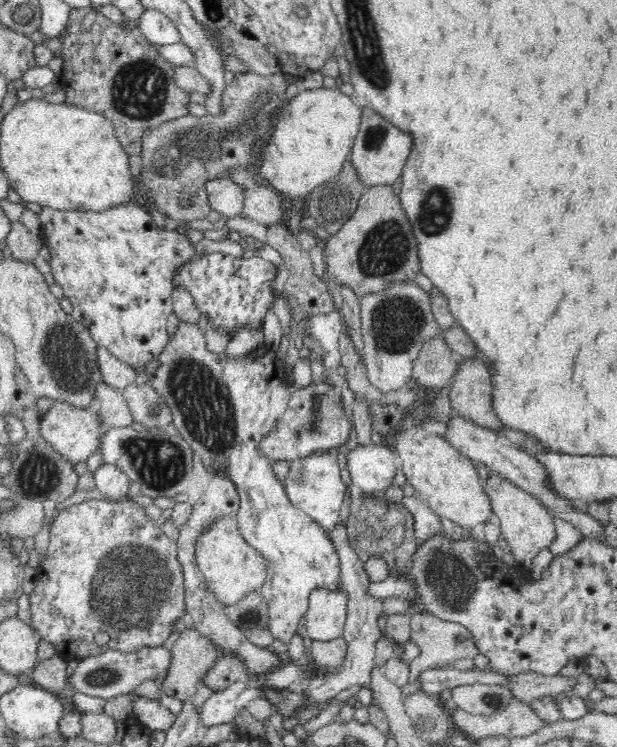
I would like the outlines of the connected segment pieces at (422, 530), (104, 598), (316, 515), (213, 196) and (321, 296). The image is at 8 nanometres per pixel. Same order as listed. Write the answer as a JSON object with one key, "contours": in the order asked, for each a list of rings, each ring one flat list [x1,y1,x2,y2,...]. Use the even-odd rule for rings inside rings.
{"contours":[[[417,496,405,497,402,500,404,508,413,516,413,530,416,531,416,540,419,544,430,540,434,534,441,532,440,517]],[[91,499,72,504,58,512,51,524,49,532,49,545,45,553,46,558,37,570,34,588,29,594,31,605,31,628,38,631,41,640,54,645,56,649,56,657,60,657,63,662,80,660,80,658,88,658,97,656,100,653,108,652,114,649,115,652,130,653,148,646,158,646,166,641,173,630,172,622,182,618,187,613,184,602,184,583,182,582,181,563,177,560,177,540,169,539,161,531,161,525,157,520,152,520,146,514,143,505,140,505,132,499,123,500,121,502],[100,633,108,633,107,644,96,644,95,636]],[[330,454,326,456,309,455,308,457,294,460,291,464,290,473,283,482,286,496,290,502,300,509,312,520,315,520,329,534,336,524,340,522,340,510,344,504,344,491,346,484,342,481,342,470,338,465,338,459]],[[218,176,205,185,211,210,228,219,243,212,243,189,226,176]],[[272,225,267,228,267,242,281,254,284,264,289,270,288,280,285,282,285,290,288,292,288,295,296,298,298,306,302,307,302,311,318,315,335,312,336,309,330,290,331,284,324,277,318,277,314,273,309,251,300,247,297,236,289,232,286,225]]]}

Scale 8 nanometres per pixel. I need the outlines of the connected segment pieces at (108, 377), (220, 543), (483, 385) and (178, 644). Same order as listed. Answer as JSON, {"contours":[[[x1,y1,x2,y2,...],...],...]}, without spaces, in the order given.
{"contours":[[[97,347,96,355,98,355,98,369,104,383,122,390,130,383,134,383,137,372,124,361,116,358,108,349]],[[222,516,208,530,202,530,196,536,196,563,208,581,210,589,224,606,236,604,246,592,254,592,264,585,266,565,264,557,250,546,240,534,237,519,234,516]],[[482,352,476,353,474,358,461,358,450,384,449,398,451,408,455,414,469,416,474,423,480,426,505,432,505,426,503,426,502,421,496,415,496,411,494,411,494,407,492,407,492,366,491,360]],[[193,627,185,629,184,632,180,634,178,640,174,642,170,654,172,654,171,665,169,666,167,678,160,688,165,691,167,696,174,697,183,702,192,699,196,692,196,686,206,678,206,672,210,670,220,656,236,656,236,658,239,658,237,655,226,652,226,650,221,649,218,651,217,647,214,644,211,644,211,641,208,638,205,638,200,632,194,630]]]}

